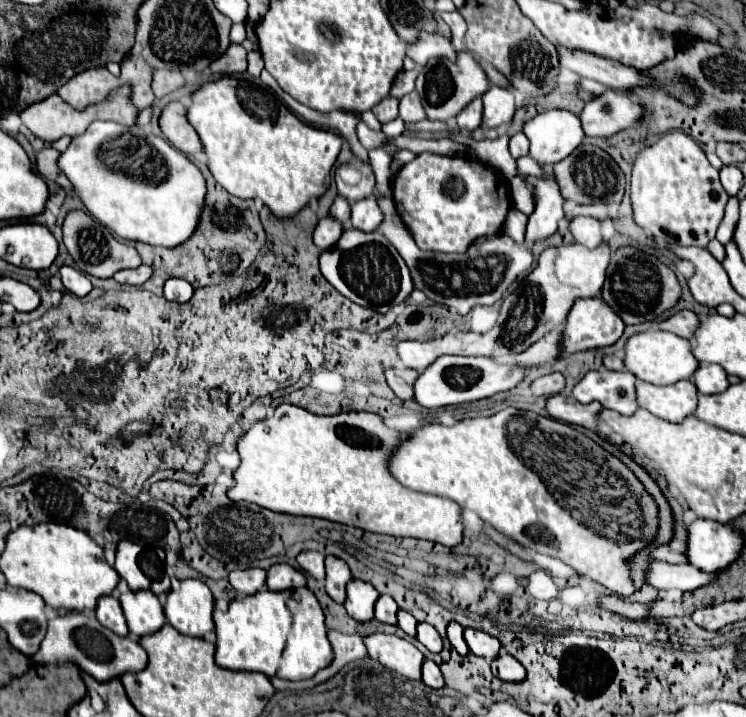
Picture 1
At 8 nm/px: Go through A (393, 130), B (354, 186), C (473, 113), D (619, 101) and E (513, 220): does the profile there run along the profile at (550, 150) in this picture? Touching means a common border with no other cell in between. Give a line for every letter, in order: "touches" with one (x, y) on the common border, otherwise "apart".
A: apart
B: apart
C: apart
D: touches (581, 126)
E: apart

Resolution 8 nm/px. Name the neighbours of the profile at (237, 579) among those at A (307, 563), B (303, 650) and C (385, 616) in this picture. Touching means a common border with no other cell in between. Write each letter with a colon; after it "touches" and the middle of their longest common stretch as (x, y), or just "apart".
A: apart
B: touches (251, 594)
C: apart

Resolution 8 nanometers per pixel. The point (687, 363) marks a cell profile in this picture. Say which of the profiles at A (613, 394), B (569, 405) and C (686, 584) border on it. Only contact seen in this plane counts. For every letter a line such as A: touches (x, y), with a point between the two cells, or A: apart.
A: touches (631, 372)
B: apart
C: apart

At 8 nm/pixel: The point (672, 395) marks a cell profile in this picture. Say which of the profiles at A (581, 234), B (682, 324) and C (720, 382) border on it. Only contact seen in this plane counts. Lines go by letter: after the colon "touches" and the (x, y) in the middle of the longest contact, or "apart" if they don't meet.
A: apart
B: apart
C: touches (695, 385)

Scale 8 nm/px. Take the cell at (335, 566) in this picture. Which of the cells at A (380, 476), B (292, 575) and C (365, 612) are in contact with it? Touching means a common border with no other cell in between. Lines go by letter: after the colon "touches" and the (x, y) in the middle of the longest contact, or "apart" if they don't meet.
A: apart
B: apart
C: touches (345, 590)

